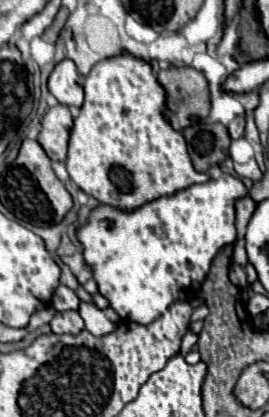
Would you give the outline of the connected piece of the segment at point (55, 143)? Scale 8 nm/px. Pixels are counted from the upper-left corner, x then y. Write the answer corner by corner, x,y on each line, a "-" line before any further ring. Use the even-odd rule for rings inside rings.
67,105
49,107
41,121
41,133
37,141
45,149
51,161
65,161
67,159
67,143
69,131
73,127
73,117

